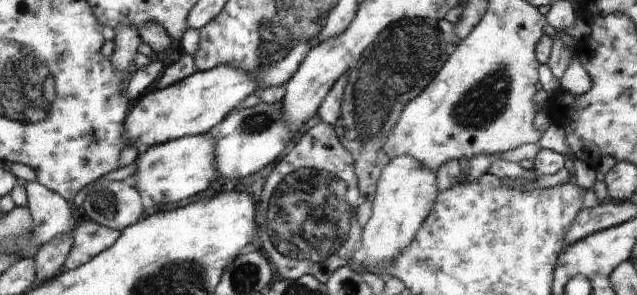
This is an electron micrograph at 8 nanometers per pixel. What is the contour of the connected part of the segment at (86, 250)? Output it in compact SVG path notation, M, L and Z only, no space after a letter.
M84 216L74 232L73 253L70 254L65 270L76 270L92 262L99 254L116 245L122 233L123 230L104 226Z

